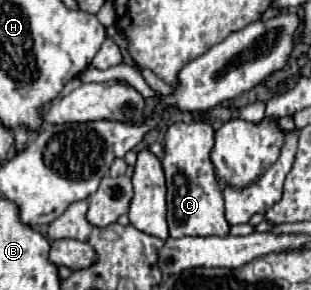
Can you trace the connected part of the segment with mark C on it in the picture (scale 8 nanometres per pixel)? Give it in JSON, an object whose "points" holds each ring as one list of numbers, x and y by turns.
{"points":[[207,121,173,123,165,133,165,153,161,157,161,167,167,179,167,223,171,237,229,235,229,223,223,213,223,189,209,159,213,135,215,131]]}

